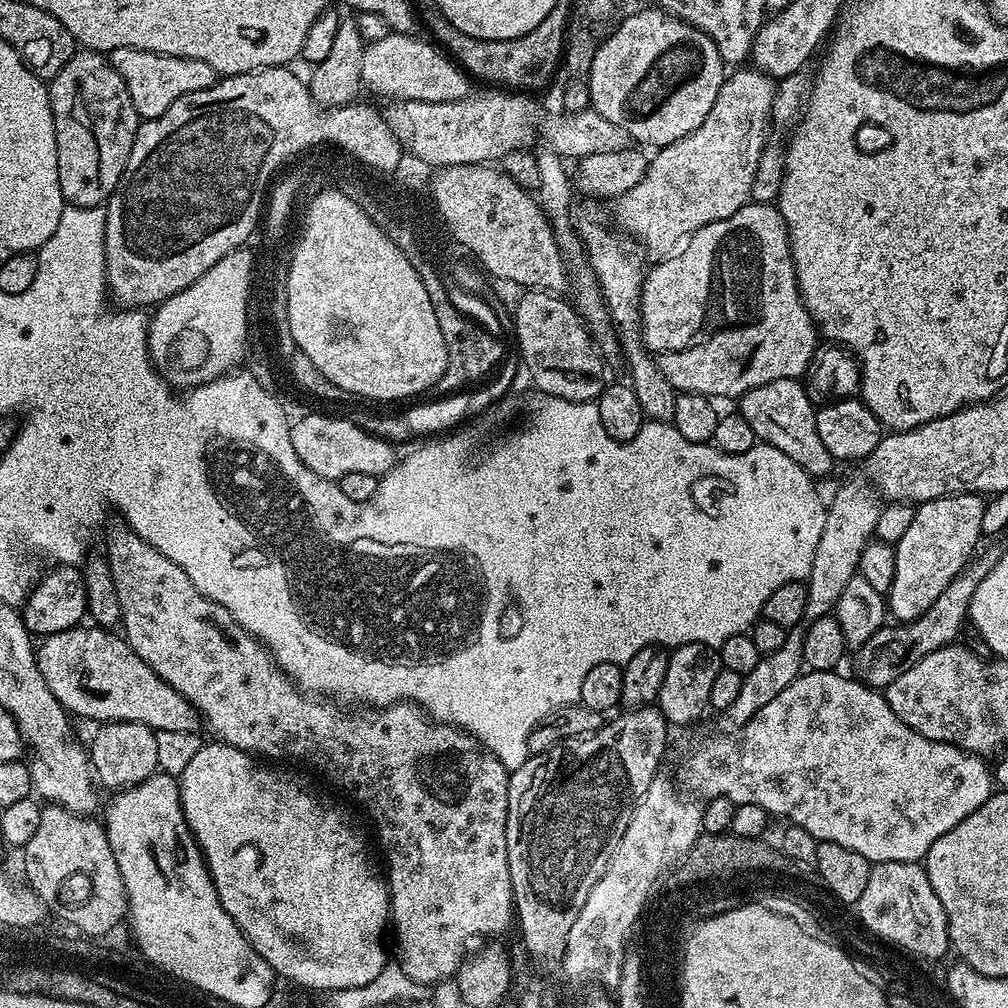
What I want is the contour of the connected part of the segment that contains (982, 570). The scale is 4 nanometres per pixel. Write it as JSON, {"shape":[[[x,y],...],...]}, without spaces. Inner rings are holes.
{"shape":[[[982,552],[959,576],[952,579],[950,586],[946,586],[942,594],[938,594],[938,602],[934,602],[934,606],[930,606],[926,614],[919,616],[916,620],[900,622],[892,626],[896,628],[891,628],[891,626],[880,628],[866,643],[855,649],[857,672],[855,675],[867,687],[877,690],[887,688],[888,684],[894,682],[894,678],[898,678],[898,674],[902,674],[909,664],[918,662],[926,654],[953,643],[959,637],[956,635],[959,634],[960,627],[969,619],[969,608],[974,592],[995,565],[998,557],[996,552]]]}

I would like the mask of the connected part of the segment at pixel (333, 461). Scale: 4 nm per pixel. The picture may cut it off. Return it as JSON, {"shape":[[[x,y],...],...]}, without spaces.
{"shape":[[[334,420],[294,425],[291,427],[291,440],[294,452],[298,454],[301,462],[316,476],[333,482],[339,482],[346,474],[370,474],[380,478],[391,470],[398,460],[398,454],[392,449],[395,447],[389,441],[382,438],[371,440],[364,436],[363,432],[357,431],[357,428],[349,427],[349,424],[336,423]]]}

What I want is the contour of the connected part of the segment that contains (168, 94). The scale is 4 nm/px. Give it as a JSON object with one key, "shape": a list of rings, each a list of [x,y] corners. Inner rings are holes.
{"shape":[[[119,48],[110,54],[110,59],[112,68],[122,74],[122,82],[126,82],[126,90],[130,90],[134,110],[141,121],[158,118],[158,114],[168,110],[182,95],[206,90],[218,80],[218,73],[213,68],[194,58],[178,58],[137,48]]]}

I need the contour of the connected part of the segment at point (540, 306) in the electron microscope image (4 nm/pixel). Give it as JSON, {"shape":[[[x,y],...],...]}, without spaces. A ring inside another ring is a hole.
{"shape":[[[528,290],[523,295],[516,304],[516,344],[520,347],[519,359],[522,364],[524,359],[524,364],[528,367],[528,376],[536,383],[537,393],[566,398],[566,402],[586,404],[595,401],[606,383],[606,364],[597,351],[593,337],[585,328],[584,321],[580,319],[573,305],[559,295],[539,290]]]}

